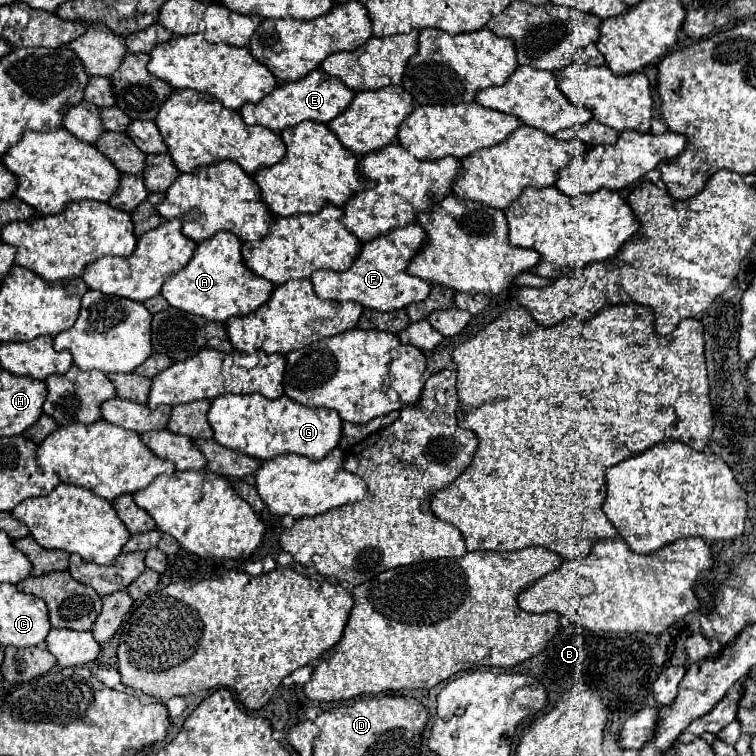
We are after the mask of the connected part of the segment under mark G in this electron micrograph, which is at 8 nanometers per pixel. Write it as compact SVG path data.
M260 393L220 395L212 401L208 421L214 429L214 439L220 445L262 461L286 453L298 453L308 459L320 461L324 455L336 449L342 439L342 419L338 411L302 407L286 395L278 399L268 399Z

